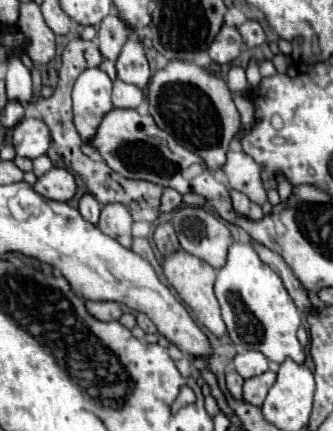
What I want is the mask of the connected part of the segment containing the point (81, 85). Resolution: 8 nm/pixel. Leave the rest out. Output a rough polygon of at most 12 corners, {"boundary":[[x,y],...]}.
{"boundary":[[99,68],[81,72],[73,88],[73,122],[83,152],[113,110],[111,80]]}

